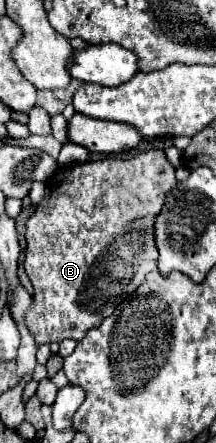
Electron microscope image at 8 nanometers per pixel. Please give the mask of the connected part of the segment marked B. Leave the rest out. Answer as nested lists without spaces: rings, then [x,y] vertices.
[[[161,149],[145,151],[127,159],[99,159],[77,165],[65,183],[49,189],[49,195],[27,219],[25,273],[33,285],[31,307],[25,325],[35,337],[35,345],[61,343],[63,339],[81,341],[91,327],[109,317],[115,307],[131,295],[149,271],[157,269],[157,247],[153,241],[153,219],[163,207],[165,193],[177,185],[175,169]]]

